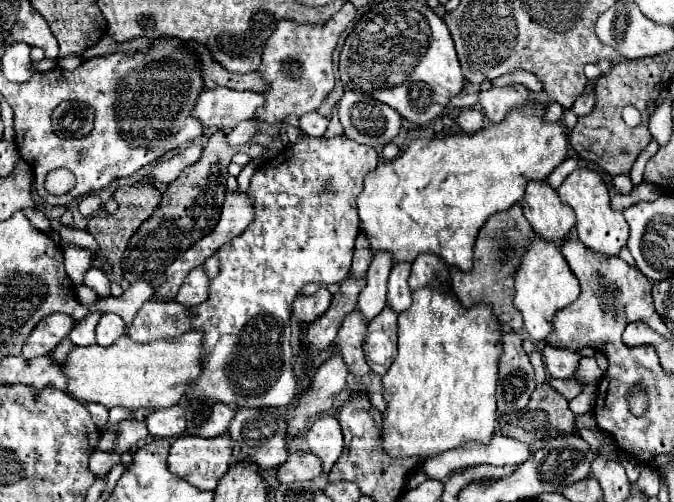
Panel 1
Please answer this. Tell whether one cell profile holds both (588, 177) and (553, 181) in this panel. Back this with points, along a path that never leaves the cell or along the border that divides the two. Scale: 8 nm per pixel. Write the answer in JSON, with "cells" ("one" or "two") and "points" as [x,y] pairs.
{"cells":"two","points":[[557,190],[560,188],[560,185],[566,180],[566,177],[568,177],[570,173],[573,173],[577,168],[579,168],[580,165]]}

